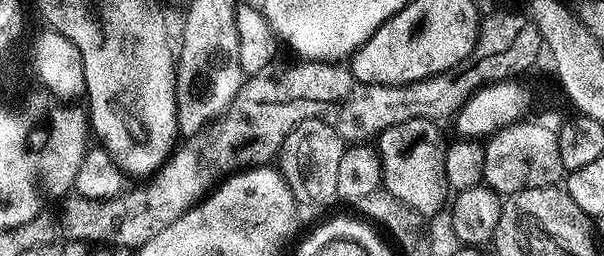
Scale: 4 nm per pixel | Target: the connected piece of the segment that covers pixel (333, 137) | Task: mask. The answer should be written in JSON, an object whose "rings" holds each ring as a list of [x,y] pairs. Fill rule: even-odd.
{"rings":[[[307,119],[289,126],[287,137],[280,142],[278,170],[301,208],[328,207],[337,202],[338,165],[345,146],[340,134],[320,119]]]}

